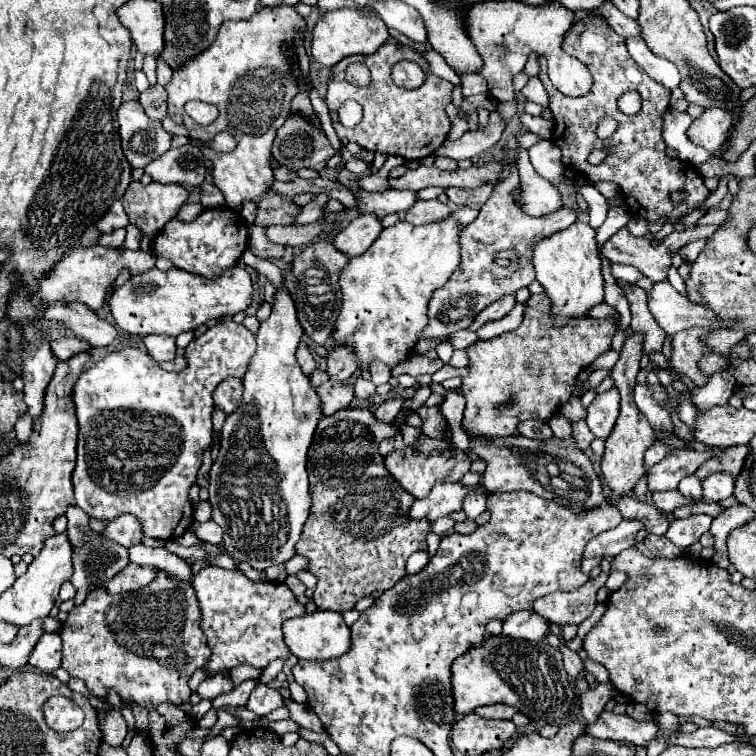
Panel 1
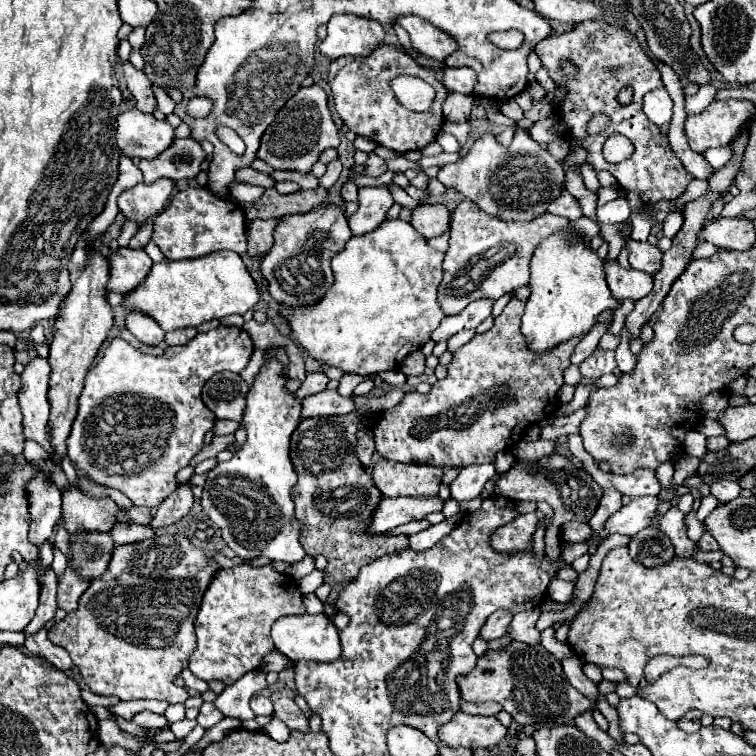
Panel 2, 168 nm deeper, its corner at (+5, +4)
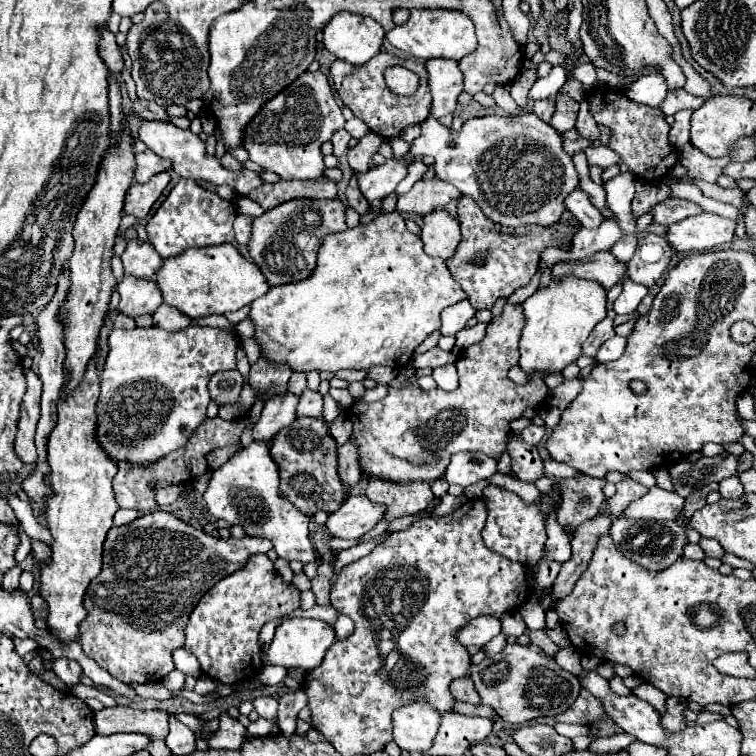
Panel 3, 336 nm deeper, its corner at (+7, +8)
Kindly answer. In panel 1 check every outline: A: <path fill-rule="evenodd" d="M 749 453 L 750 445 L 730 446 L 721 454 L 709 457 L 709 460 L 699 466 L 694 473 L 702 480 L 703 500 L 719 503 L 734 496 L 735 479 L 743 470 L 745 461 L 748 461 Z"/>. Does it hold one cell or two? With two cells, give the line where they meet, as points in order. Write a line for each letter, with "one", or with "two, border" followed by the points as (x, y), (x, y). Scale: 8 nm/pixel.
A: two, border (734, 479), (729, 474), (721, 471), (708, 475), (702, 481)

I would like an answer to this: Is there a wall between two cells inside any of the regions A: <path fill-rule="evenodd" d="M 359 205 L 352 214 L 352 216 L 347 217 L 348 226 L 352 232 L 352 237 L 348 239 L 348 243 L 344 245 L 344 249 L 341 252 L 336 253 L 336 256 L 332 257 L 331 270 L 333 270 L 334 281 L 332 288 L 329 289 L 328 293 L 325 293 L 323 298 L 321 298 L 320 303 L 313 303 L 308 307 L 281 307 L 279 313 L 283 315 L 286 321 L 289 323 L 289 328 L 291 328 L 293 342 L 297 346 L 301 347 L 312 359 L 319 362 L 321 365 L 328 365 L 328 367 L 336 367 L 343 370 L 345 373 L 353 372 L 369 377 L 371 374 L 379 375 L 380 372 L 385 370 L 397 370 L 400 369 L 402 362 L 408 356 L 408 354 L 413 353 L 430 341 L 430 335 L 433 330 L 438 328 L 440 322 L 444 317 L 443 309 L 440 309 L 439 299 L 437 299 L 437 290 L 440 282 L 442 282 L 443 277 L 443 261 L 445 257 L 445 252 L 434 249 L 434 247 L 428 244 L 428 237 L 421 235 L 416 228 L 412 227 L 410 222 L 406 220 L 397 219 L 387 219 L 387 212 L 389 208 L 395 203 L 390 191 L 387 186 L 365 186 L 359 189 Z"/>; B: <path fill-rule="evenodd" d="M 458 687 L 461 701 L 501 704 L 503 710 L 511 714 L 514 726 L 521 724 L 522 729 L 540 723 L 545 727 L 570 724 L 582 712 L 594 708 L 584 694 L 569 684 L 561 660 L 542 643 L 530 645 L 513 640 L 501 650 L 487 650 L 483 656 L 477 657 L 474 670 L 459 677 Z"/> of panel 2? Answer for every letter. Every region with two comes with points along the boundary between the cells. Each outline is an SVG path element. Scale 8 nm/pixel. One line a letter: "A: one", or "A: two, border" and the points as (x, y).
A: two, border (386, 218), (371, 231), (361, 235), (352, 235)
B: one

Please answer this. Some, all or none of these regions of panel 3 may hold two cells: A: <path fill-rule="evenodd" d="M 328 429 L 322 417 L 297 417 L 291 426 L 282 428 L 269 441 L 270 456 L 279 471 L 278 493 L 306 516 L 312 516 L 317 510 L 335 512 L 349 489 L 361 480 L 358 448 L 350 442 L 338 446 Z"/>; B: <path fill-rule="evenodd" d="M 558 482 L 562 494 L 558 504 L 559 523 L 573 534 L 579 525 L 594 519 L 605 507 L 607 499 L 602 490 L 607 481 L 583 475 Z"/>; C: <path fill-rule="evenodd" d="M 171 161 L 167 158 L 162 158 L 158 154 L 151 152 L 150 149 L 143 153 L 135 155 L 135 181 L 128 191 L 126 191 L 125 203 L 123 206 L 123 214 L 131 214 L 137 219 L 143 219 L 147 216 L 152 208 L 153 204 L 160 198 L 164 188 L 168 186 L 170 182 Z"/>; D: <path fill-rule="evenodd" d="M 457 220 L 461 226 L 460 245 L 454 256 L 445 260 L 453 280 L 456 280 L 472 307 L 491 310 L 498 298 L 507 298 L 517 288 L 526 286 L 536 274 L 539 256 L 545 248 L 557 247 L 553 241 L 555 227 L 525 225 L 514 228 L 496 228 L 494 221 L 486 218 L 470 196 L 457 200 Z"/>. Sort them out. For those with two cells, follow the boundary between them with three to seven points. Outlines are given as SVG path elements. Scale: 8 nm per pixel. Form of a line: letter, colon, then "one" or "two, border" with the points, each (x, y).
A: two, border (338, 446), (336, 451), (337, 475), (339, 481), (348, 489)
B: one
C: two, border (167, 171), (156, 173), (148, 181), (134, 182)
D: one

